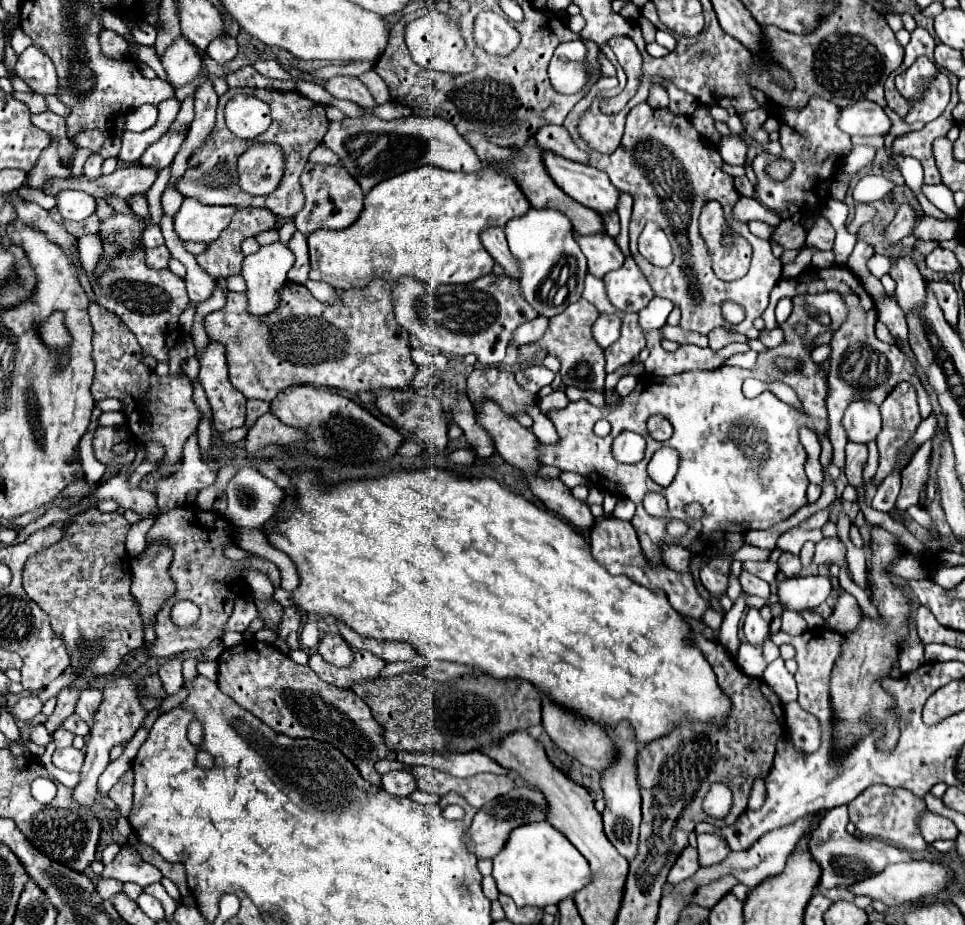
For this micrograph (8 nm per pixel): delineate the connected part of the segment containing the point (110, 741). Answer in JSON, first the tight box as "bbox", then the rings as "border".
{"bbox":[71,678,147,808],"border":[[[115,678],[115,680],[107,682],[103,694],[105,694],[105,700],[103,700],[99,712],[95,714],[95,724],[91,728],[91,736],[89,736],[87,746],[85,746],[85,762],[83,762],[81,772],[79,772],[81,780],[79,780],[79,784],[71,792],[71,798],[77,804],[89,806],[89,808],[95,806],[97,778],[103,774],[103,770],[109,764],[109,752],[111,752],[111,748],[115,744],[131,740],[133,734],[137,732],[137,728],[141,728],[141,722],[143,722],[143,718],[147,714],[141,708],[141,704],[139,704],[139,686],[133,684],[129,678]]]}

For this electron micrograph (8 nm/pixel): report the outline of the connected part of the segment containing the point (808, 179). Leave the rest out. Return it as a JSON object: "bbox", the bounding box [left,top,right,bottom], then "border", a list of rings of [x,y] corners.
{"bbox":[752,98,851,214],"border":[[[811,98],[803,108],[797,110],[775,102],[773,108],[779,120],[779,142],[783,146],[781,156],[795,162],[795,172],[783,184],[769,180],[765,176],[765,164],[771,162],[771,154],[765,152],[759,154],[752,163],[753,171],[757,176],[755,193],[761,204],[765,204],[769,210],[777,214],[785,214],[791,204],[807,212],[811,204],[825,204],[825,200],[829,198],[829,190],[835,180],[835,170],[839,168],[841,156],[845,156],[851,150],[851,138],[849,134],[837,128],[835,122],[839,116],[839,108],[825,98]]]}

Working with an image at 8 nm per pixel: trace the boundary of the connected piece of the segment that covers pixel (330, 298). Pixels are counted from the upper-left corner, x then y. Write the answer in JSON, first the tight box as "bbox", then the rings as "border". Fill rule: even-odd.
{"bbox":[305,280,341,304],"border":[[[307,280],[305,282],[305,286],[311,290],[311,294],[317,298],[317,300],[321,300],[321,302],[325,302],[325,304],[339,304],[341,302],[341,298],[337,296],[337,290],[331,286],[331,284],[327,284],[327,282],[313,282],[313,280]]]}

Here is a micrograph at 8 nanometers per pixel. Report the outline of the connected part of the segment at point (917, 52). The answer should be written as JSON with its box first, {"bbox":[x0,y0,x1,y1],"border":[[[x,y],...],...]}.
{"bbox":[885,26,936,90],"border":[[[917,26],[911,33],[909,43],[904,47],[903,64],[887,77],[885,90],[895,90],[895,82],[893,82],[895,77],[911,66],[911,64],[913,64],[917,58],[921,57],[921,55],[926,55],[928,58],[933,57],[935,46],[936,42],[928,31]]]}

